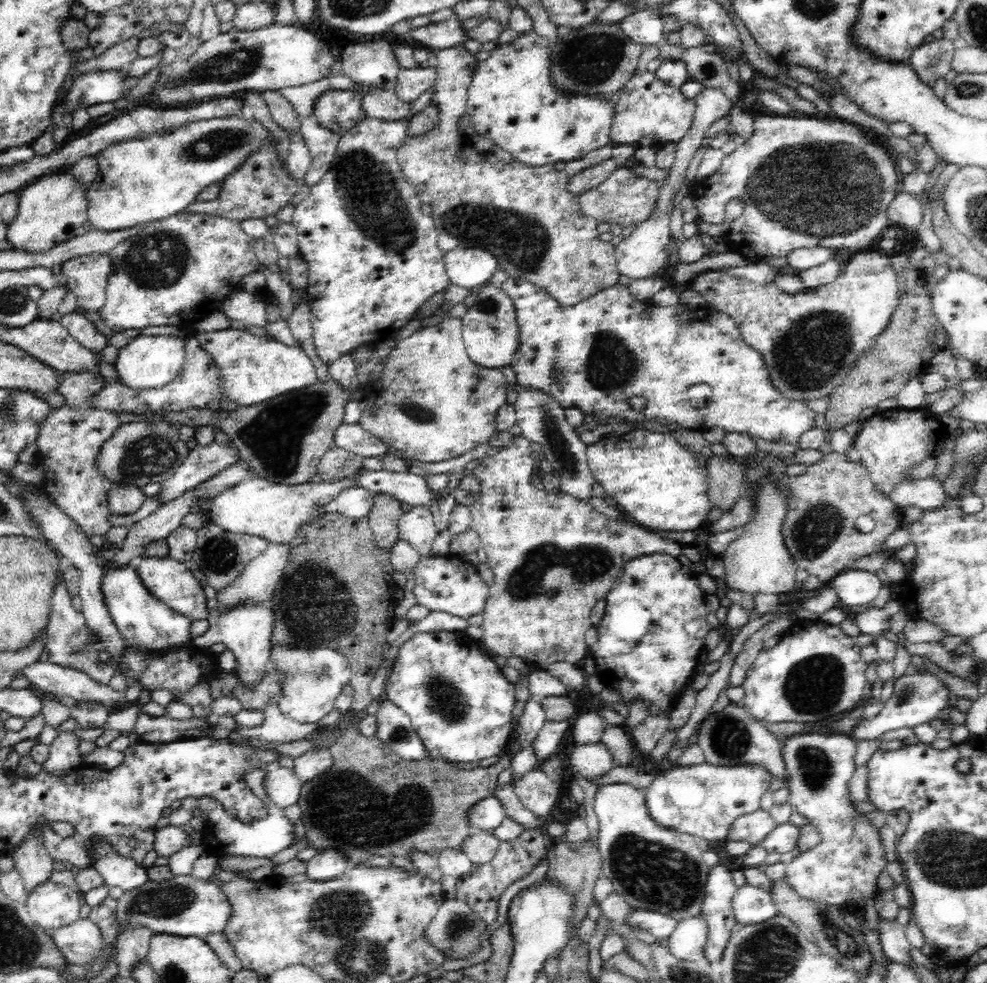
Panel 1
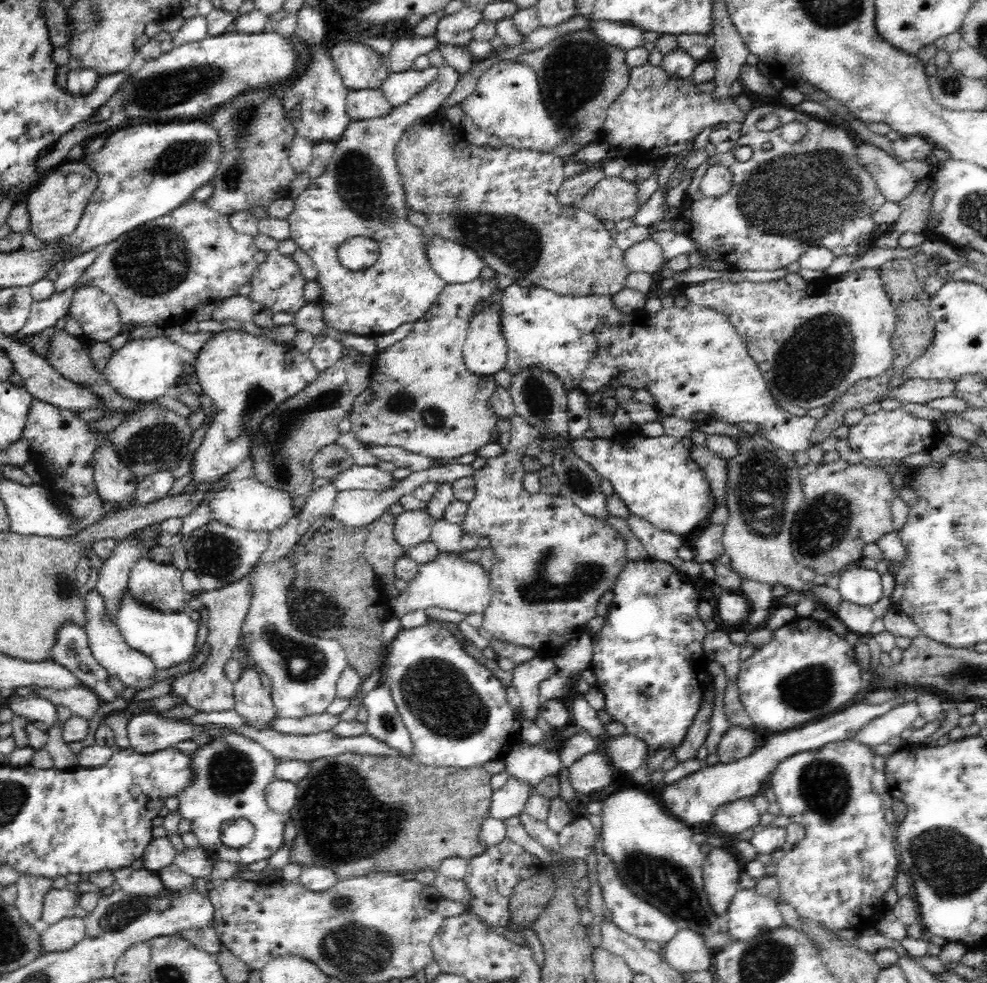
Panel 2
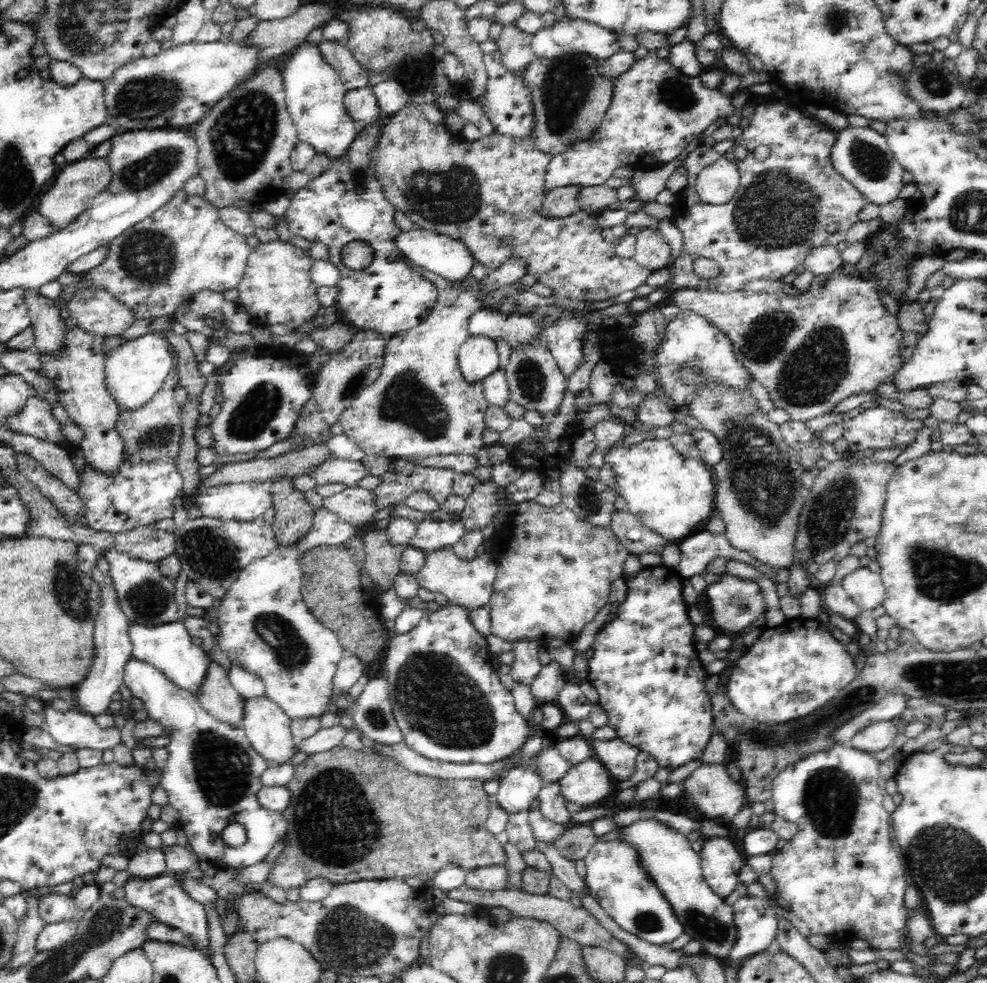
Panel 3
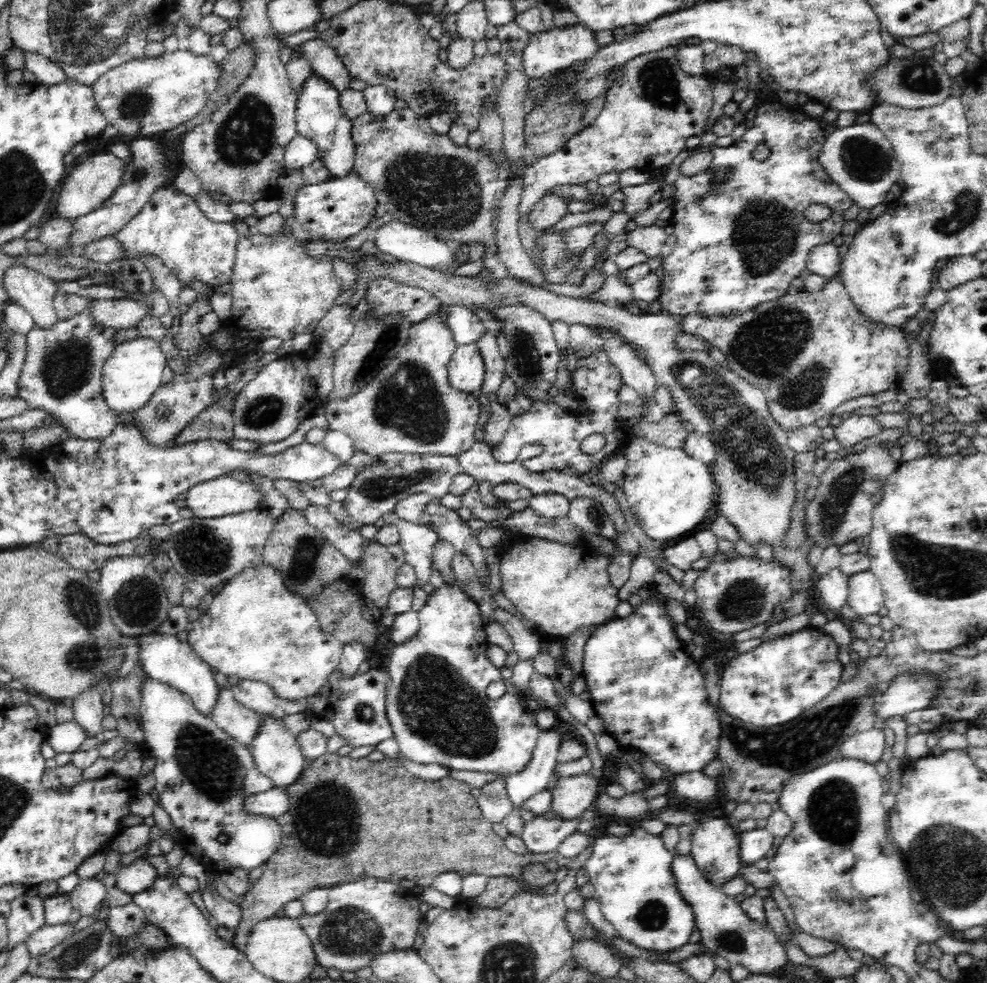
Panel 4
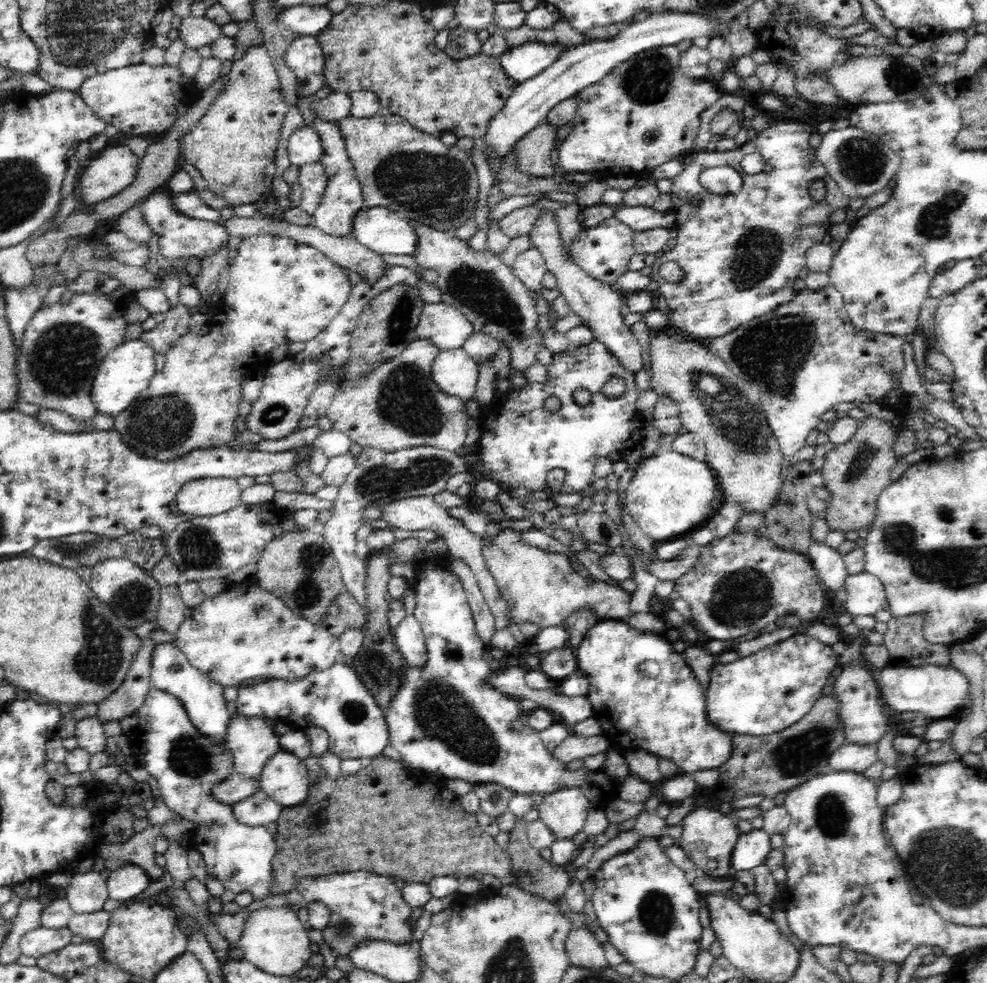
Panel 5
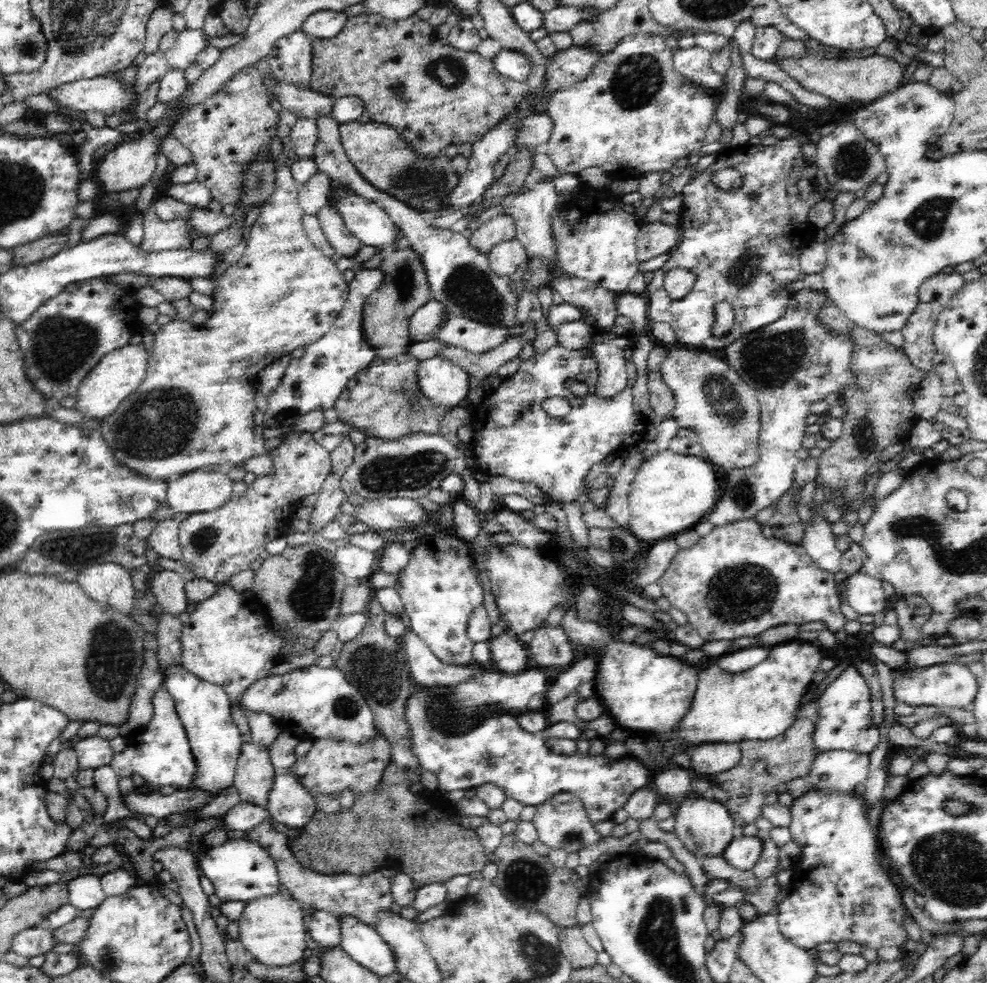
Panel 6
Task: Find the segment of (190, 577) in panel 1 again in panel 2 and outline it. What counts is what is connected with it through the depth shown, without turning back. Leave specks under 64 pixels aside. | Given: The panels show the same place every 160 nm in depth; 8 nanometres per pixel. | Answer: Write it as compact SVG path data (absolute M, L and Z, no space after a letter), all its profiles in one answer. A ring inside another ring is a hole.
M147 556L138 558L130 568L127 574L127 596L146 606L149 610L156 610L161 614L172 614L175 612L190 613L188 599L182 583L183 572L178 567L175 567L172 562L168 564L157 563L150 560Z

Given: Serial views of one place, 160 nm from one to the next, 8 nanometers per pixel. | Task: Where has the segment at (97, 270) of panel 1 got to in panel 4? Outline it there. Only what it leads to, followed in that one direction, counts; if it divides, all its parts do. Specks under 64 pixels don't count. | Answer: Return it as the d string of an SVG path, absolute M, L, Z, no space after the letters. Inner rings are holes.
M112 298L90 299L87 308L92 308L92 315L104 325L112 325L117 330L132 328L146 316L150 307L144 301L130 299L113 300Z

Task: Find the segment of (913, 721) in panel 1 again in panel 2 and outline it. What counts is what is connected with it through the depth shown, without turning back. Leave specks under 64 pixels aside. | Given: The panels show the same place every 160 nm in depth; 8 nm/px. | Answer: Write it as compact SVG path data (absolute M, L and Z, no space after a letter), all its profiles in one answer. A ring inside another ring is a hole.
M917 702L898 704L894 706L894 710L886 712L886 715L868 721L852 739L875 748L879 744L888 742L892 736L901 736L901 732L911 728L918 717L920 710Z

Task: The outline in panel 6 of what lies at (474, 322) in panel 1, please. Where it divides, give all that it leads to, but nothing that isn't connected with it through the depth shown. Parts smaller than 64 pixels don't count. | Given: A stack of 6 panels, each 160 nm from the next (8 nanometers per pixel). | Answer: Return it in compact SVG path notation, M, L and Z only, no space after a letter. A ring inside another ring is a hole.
M434 357L418 364L415 384L431 406L454 408L468 394L470 373L448 359Z

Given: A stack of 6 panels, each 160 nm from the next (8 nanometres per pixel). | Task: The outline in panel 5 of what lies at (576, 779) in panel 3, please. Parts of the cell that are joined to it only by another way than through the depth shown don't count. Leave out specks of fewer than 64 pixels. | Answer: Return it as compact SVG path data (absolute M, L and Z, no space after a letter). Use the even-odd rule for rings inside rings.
M578 788L558 789L537 806L539 819L558 840L572 838L583 830L590 809L590 801Z

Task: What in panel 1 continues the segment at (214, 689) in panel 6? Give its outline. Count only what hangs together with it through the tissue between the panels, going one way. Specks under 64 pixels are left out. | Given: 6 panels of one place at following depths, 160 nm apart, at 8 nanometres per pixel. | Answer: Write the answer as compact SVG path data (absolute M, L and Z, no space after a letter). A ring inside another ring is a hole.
M130 561L125 565L112 565L112 563L103 565L101 591L114 625L128 644L146 655L166 656L170 652L181 651L189 646L192 640L190 634L192 617L174 612L146 590L135 572L138 568L137 561Z

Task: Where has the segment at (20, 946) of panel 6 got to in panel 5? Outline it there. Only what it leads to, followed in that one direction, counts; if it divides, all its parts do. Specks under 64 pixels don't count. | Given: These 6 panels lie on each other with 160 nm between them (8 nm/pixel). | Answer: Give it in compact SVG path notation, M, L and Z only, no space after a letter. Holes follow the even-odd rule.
M41 924L28 932L23 933L20 938L21 954L32 956L32 958L40 958L50 952L54 952L64 948L70 944L72 931L68 927L64 928L44 928Z

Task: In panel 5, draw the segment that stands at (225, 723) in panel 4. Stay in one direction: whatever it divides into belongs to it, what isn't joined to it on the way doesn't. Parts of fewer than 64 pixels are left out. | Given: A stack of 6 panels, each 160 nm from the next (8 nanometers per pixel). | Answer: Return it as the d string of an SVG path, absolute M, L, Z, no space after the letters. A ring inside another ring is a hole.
M236 714L229 720L225 740L234 753L236 772L260 784L266 762L280 749L279 736L272 727L262 717Z

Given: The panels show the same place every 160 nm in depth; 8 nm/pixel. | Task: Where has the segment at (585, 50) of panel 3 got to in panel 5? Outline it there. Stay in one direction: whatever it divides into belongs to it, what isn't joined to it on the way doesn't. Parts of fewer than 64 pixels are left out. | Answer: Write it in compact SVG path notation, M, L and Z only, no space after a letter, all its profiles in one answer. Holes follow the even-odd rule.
M536 40L507 49L502 56L499 56L499 62L511 79L521 83L542 72L558 57L559 53L564 52L567 48L568 46L558 40L552 44Z

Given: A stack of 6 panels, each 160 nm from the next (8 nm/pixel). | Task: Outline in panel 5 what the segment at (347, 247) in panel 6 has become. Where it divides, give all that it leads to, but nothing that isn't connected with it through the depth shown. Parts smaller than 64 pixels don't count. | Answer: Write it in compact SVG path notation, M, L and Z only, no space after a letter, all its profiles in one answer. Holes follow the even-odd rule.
M314 117L312 126L322 142L324 153L319 162L324 166L327 177L324 197L313 213L313 226L320 228L326 234L343 237L352 232L352 220L355 213L365 206L362 186L355 176L355 168L351 165L350 156L347 155L347 148L344 145L342 131L339 130L338 123Z

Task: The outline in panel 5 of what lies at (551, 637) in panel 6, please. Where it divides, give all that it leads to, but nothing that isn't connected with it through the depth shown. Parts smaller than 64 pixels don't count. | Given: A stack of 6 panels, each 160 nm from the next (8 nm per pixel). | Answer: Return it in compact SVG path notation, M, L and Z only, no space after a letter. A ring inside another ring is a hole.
M570 646L542 653L540 660L541 663L538 668L553 680L555 684L562 682L578 669L576 651L572 651Z

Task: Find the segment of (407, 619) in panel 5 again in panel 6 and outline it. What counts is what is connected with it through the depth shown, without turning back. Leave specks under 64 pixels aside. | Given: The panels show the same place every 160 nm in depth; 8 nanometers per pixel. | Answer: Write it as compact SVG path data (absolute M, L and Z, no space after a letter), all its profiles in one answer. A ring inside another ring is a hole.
M408 628L404 632L404 654L412 681L418 689L441 687L470 680L476 676L472 666L456 666L442 663L431 650Z

